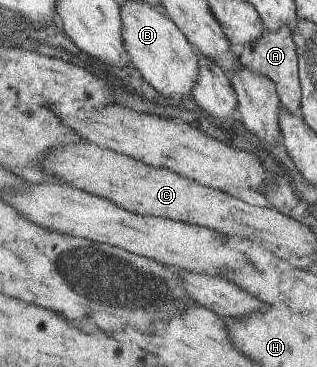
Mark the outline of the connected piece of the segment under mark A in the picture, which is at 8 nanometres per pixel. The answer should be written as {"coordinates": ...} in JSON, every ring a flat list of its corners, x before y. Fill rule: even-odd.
{"coordinates":[[282,25,276,31,268,31,263,28,260,37,252,41,250,45,244,43,243,49,238,57,240,64,248,71,260,73,264,77,273,80,276,85,277,96,280,99,281,107,286,107,290,113,299,112,301,101,300,73,297,71,297,51,290,27]]}

